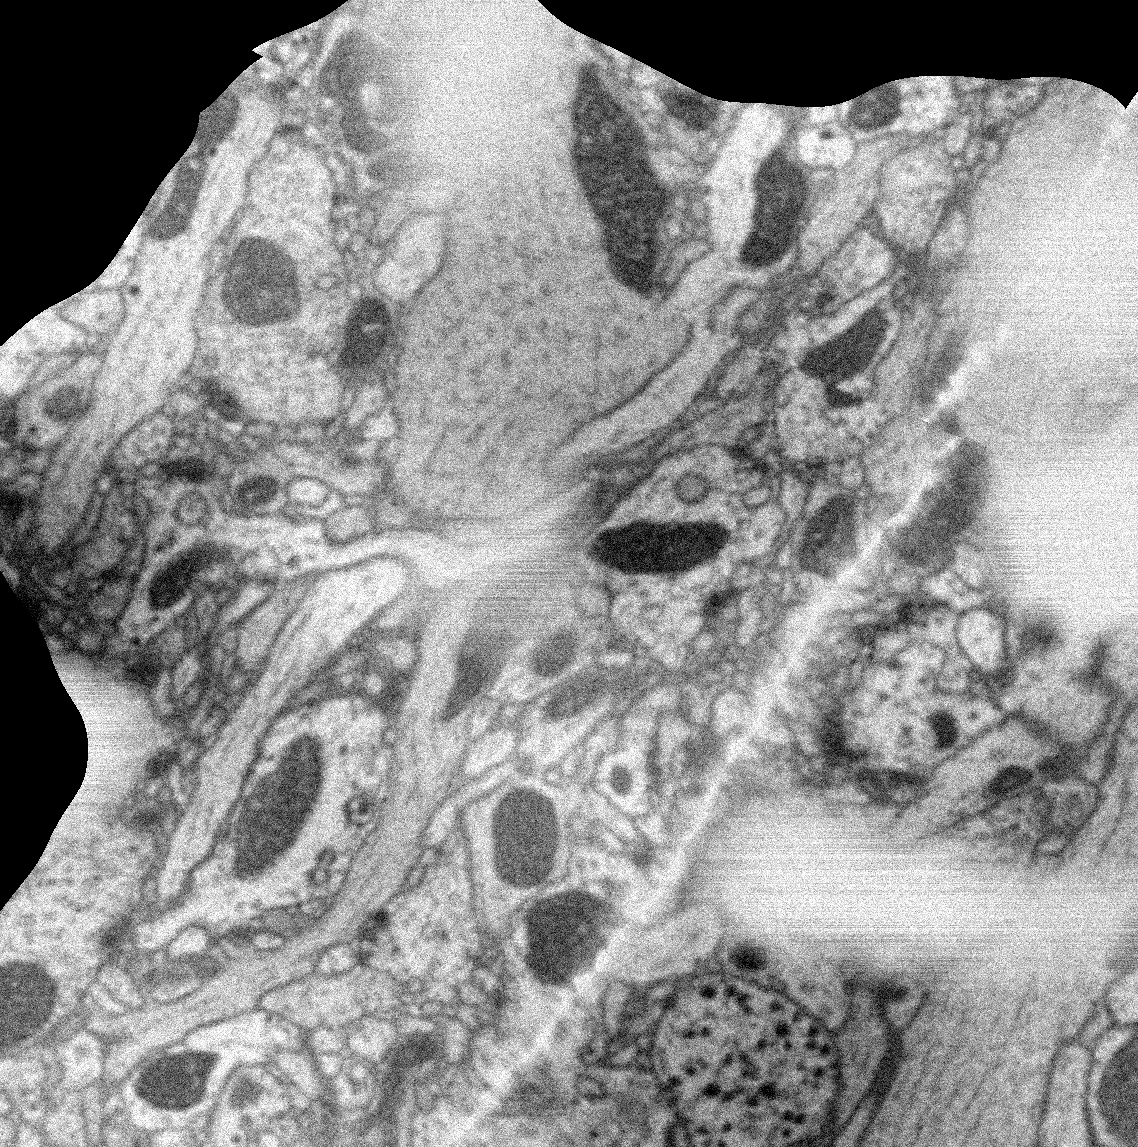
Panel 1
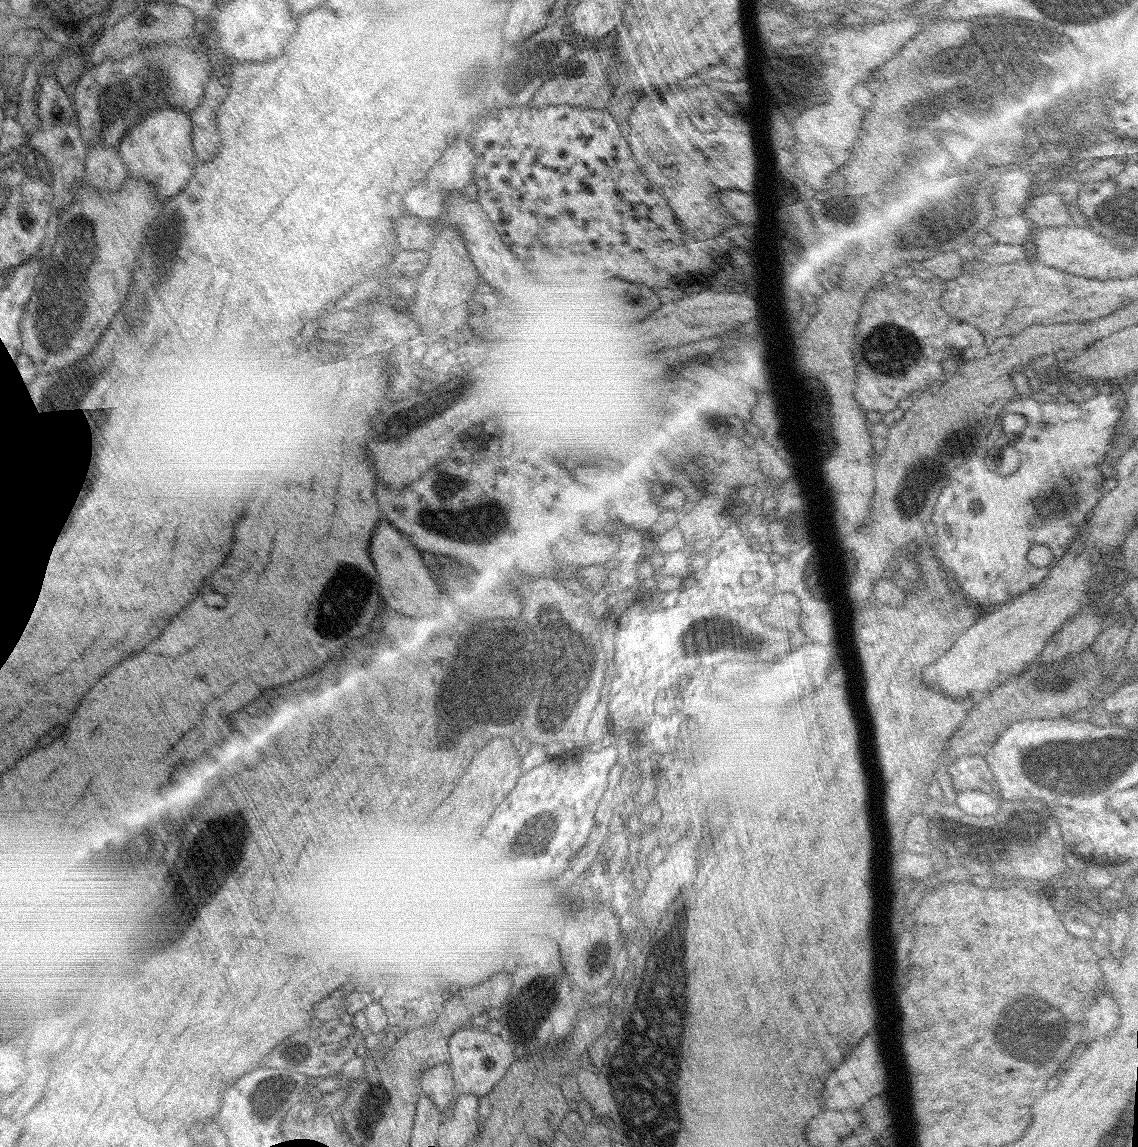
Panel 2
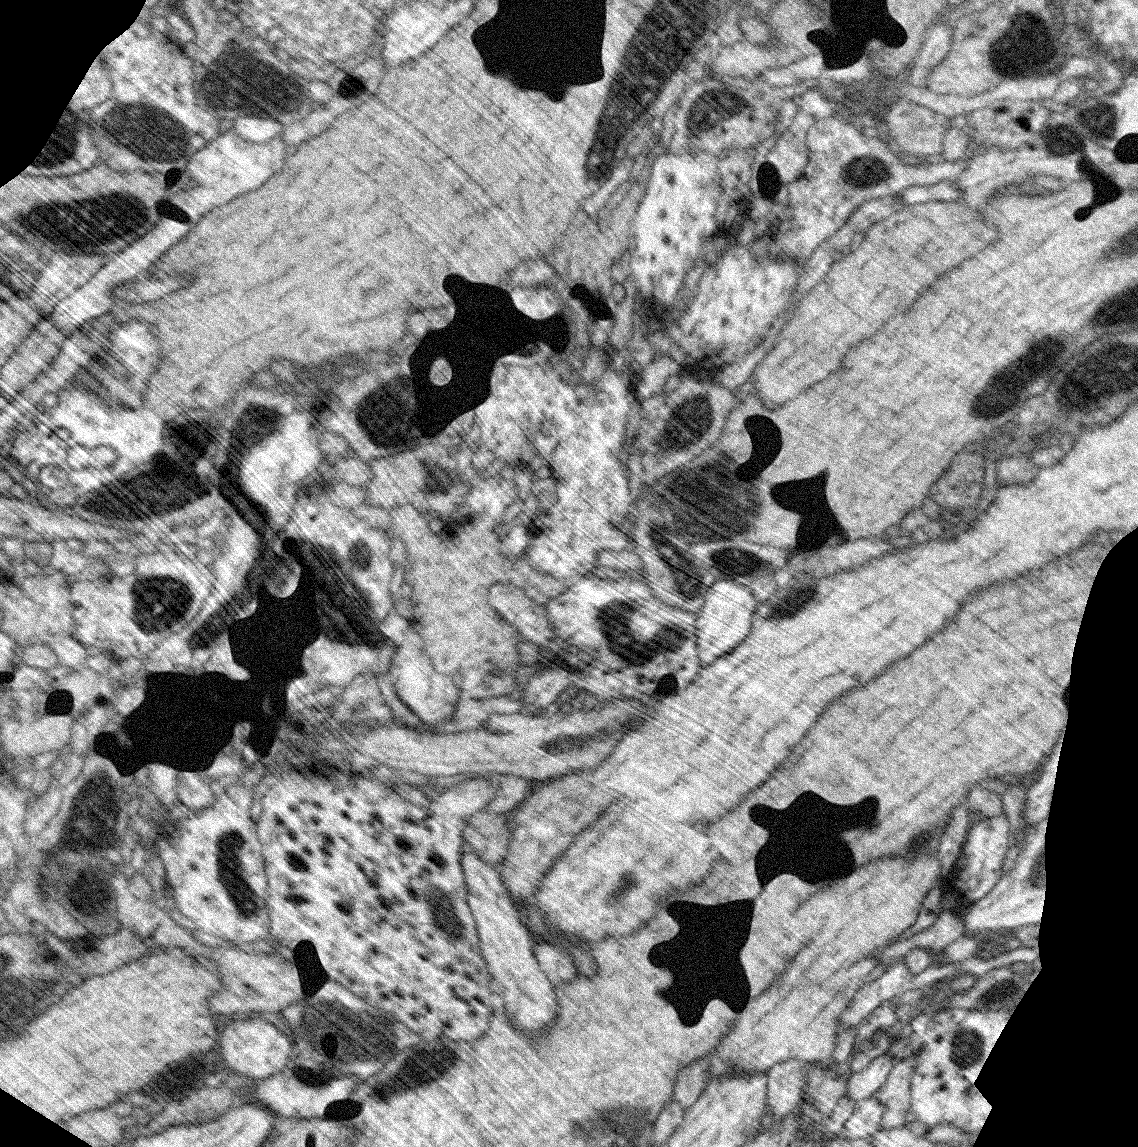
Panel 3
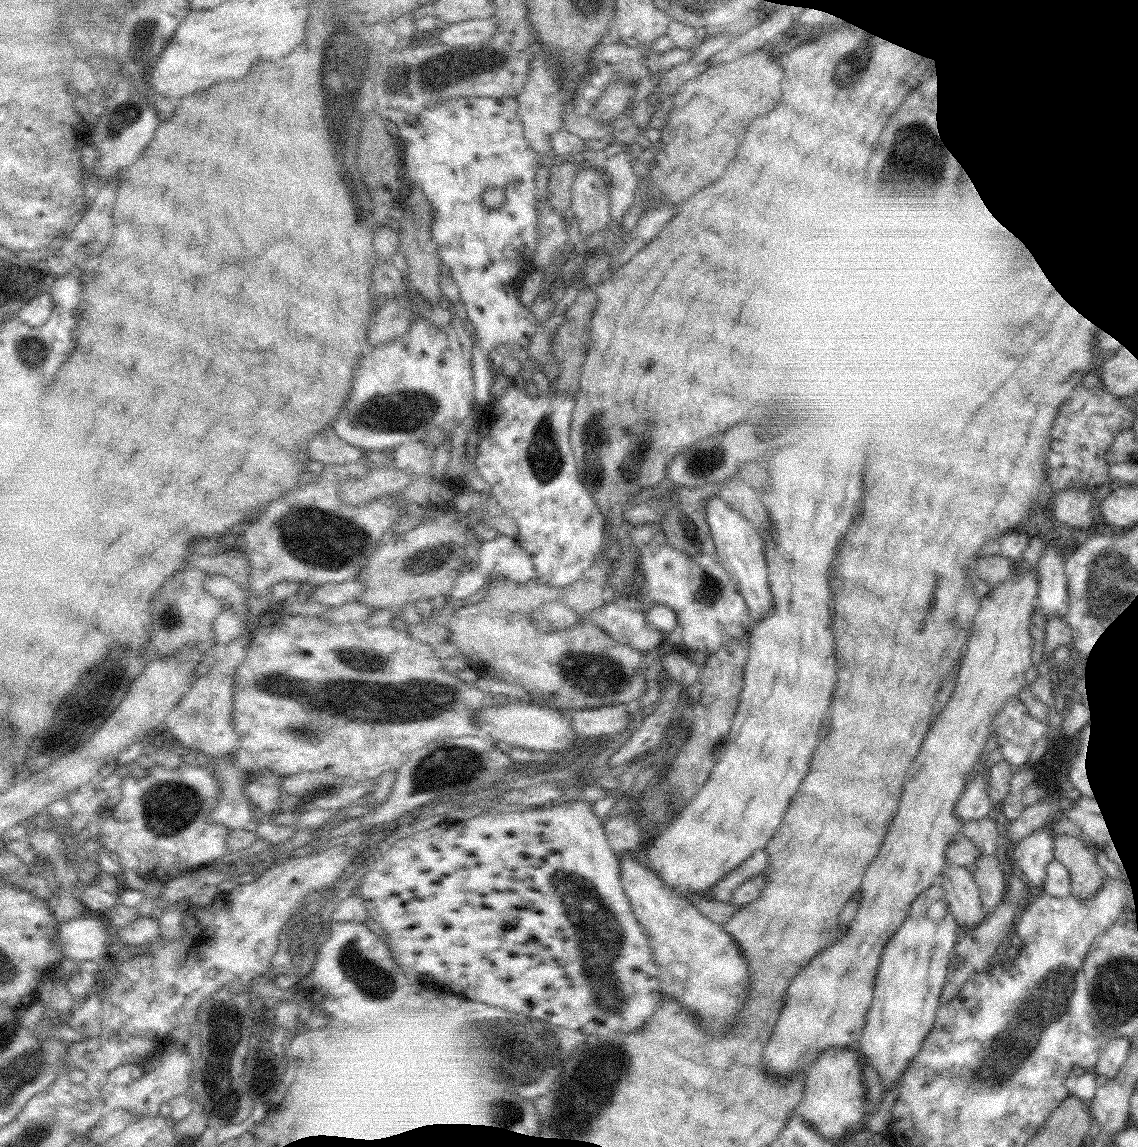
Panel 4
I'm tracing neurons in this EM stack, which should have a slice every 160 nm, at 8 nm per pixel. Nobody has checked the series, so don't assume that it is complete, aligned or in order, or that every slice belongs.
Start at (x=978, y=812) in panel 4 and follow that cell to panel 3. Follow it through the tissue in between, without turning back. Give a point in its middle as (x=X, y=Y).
(x=866, y=1001)

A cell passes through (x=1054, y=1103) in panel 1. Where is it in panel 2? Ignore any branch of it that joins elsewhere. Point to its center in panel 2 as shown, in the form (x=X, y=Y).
(x=251, y=28)

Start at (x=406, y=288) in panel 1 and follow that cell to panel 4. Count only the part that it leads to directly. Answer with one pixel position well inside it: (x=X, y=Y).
(x=208, y=45)

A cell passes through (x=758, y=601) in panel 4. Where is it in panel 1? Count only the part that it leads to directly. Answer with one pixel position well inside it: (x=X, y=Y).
(x=981, y=635)

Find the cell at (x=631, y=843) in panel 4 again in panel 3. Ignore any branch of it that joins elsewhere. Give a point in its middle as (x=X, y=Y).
(x=487, y=838)

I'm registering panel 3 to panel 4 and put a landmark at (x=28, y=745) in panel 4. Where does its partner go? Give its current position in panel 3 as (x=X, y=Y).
(x=96, y=492)

